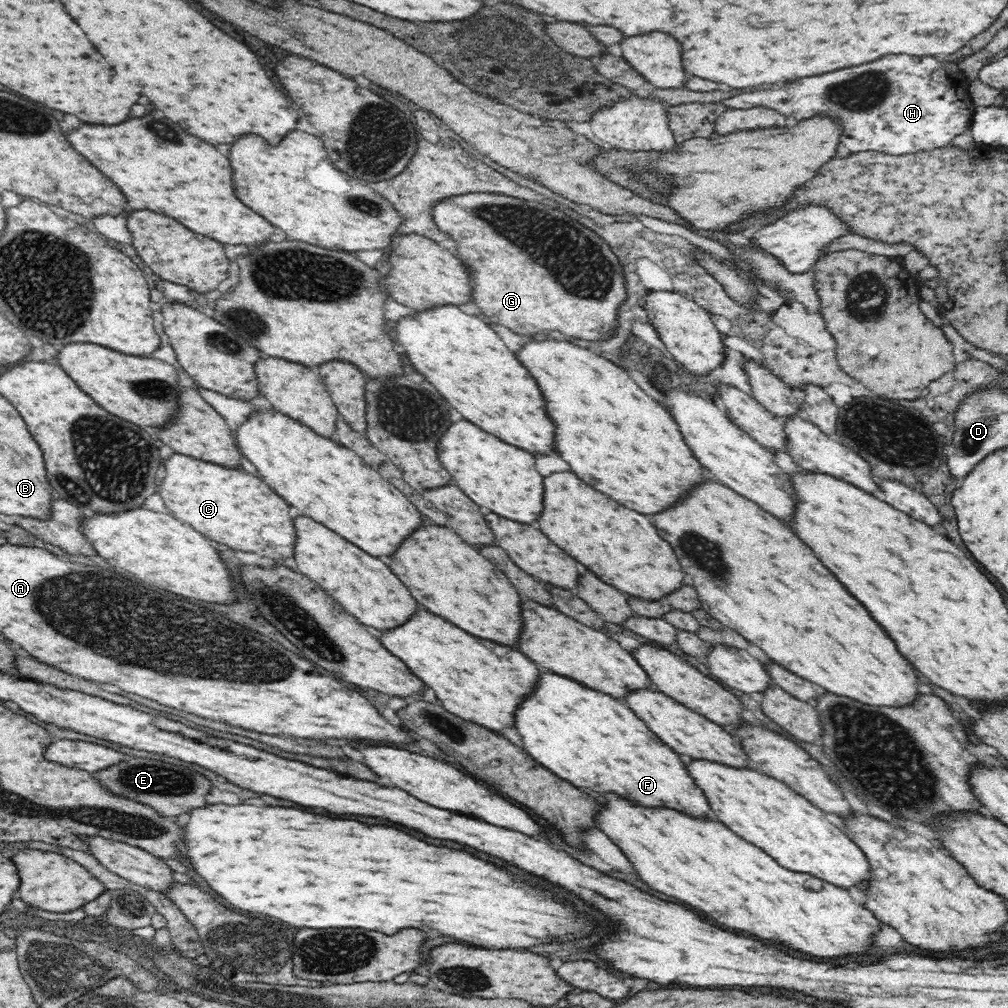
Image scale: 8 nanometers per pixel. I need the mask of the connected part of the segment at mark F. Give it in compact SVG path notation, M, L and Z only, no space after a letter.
M544 671L536 692L520 706L516 730L532 758L576 788L586 788L603 797L610 794L622 796L641 809L670 808L692 818L716 819L707 794L692 777L685 757L664 744L639 715L619 698Z

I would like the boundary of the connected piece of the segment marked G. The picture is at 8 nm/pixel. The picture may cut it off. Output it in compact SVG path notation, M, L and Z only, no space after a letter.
M468 194L460 197L453 197L434 207L436 225L441 231L452 235L452 240L457 244L457 255L462 258L463 262L469 267L472 274L472 285L474 285L474 304L481 310L482 317L492 324L506 326L522 336L529 339L550 339L551 337L559 338L578 338L578 340L588 340L588 342L606 342L614 338L618 330L618 314L620 308L628 302L628 283L624 277L625 269L623 263L618 259L618 255L612 251L608 241L602 236L596 236L590 228L584 224L572 220L571 216L546 206L544 203L533 201L522 201L512 199L511 197L500 197L490 194Z

